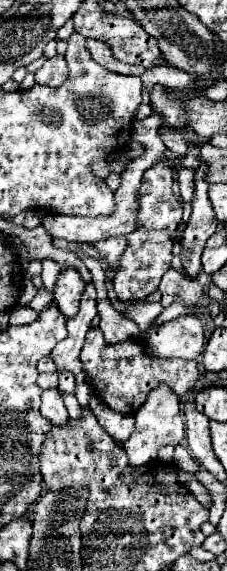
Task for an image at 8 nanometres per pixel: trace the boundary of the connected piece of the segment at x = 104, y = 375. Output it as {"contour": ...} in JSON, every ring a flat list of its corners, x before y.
{"contour":[[93,328,87,334,79,360,83,364,85,374,89,376,93,394,99,396,111,410,123,412,123,414,135,414,141,408,141,404,145,402,147,394,161,384,169,386,177,396,185,396,189,390,193,390,197,376,199,376,195,360,149,358,145,354,145,348,139,344,139,340,129,340,129,342,123,342,117,346,107,346,99,328]]}

